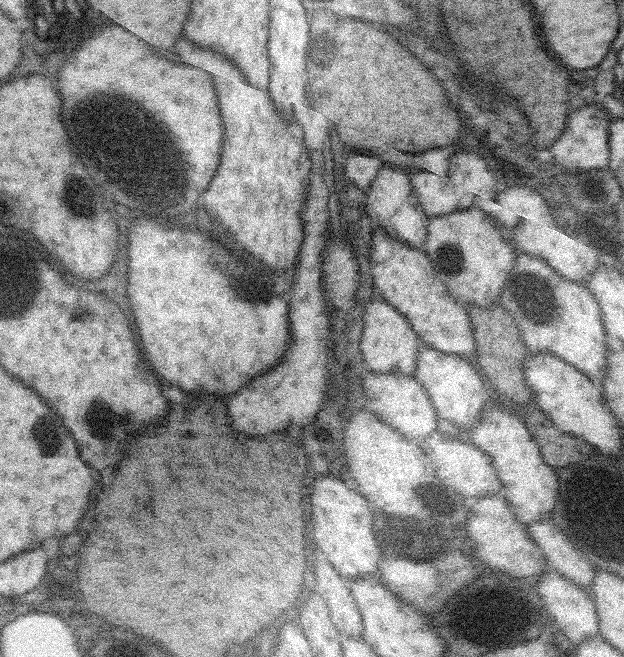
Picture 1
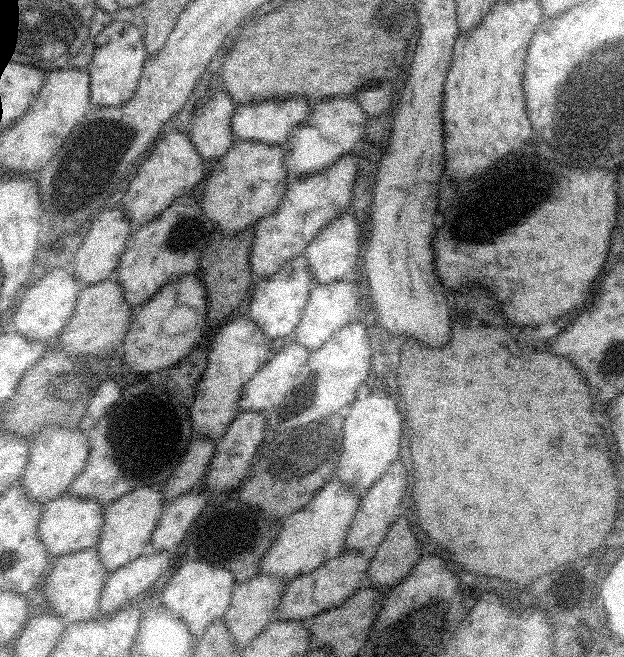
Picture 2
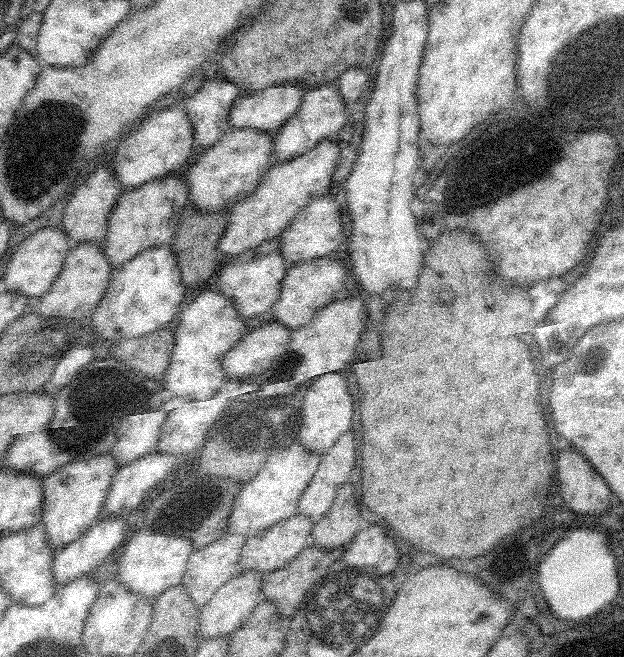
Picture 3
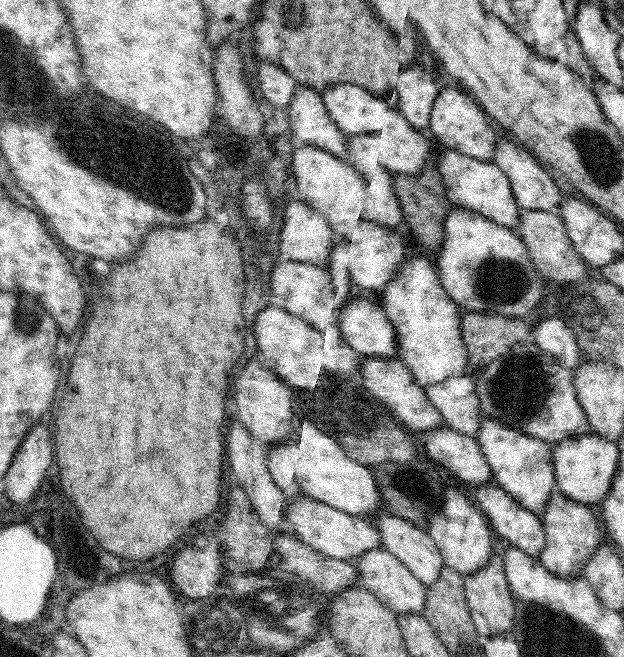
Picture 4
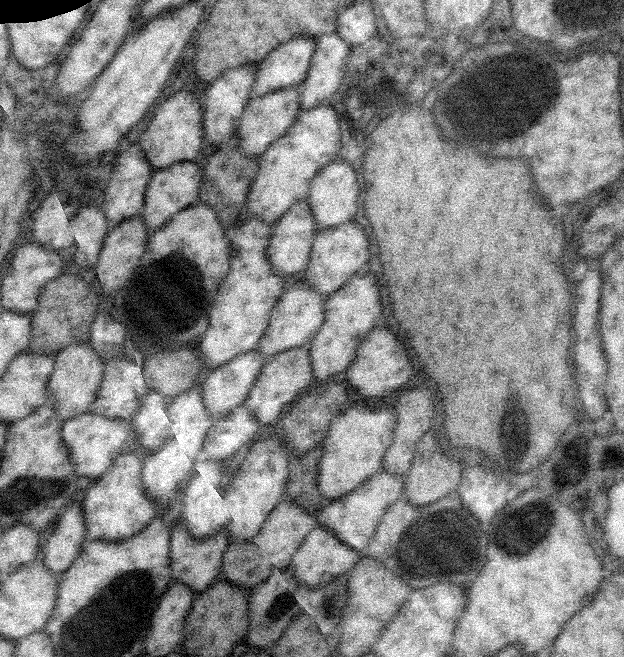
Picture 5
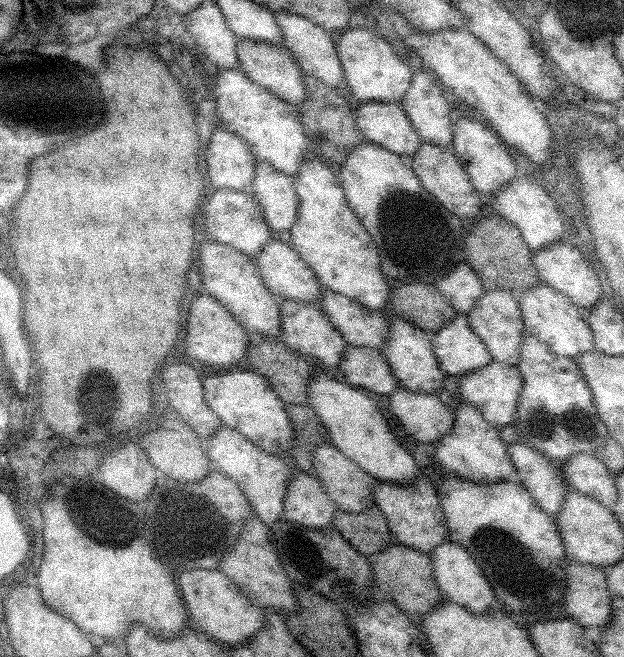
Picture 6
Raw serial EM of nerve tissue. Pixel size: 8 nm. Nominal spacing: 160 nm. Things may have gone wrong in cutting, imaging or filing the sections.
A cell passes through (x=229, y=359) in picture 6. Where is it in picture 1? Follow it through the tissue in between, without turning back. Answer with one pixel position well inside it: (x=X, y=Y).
(x=341, y=524)

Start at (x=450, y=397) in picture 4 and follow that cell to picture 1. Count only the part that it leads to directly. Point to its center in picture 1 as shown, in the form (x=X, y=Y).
(x=562, y=556)

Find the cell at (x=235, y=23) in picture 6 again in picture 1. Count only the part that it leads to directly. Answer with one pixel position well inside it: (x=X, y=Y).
(x=439, y=192)

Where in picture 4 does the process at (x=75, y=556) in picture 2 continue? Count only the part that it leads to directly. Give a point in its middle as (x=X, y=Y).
(x=570, y=535)

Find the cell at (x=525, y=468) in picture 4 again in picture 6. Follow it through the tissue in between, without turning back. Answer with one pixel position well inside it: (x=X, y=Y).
(x=409, y=351)

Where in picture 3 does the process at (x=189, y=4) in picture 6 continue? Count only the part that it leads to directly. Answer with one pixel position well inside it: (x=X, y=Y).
(x=354, y=82)

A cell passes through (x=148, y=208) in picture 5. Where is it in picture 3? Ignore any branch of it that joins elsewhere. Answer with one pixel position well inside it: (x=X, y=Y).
(x=150, y=217)

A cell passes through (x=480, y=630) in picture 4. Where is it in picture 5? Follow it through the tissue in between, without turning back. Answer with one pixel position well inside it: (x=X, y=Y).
(x=197, y=561)

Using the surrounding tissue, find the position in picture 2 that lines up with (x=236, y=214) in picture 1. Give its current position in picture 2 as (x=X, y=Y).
(x=498, y=162)

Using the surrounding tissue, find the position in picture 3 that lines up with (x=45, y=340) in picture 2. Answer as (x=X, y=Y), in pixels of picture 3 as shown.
(x=4, y=317)

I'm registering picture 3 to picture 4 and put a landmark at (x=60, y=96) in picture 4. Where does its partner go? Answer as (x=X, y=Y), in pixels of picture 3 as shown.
(x=553, y=82)

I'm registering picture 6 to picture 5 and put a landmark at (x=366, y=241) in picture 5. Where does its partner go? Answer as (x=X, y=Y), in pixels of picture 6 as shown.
(x=218, y=222)

